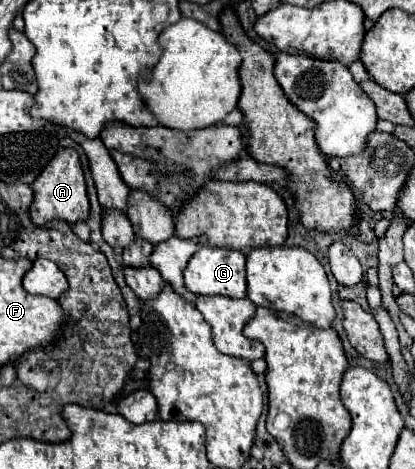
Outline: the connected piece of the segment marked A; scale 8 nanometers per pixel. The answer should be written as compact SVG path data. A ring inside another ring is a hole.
M74 148L60 150L48 162L46 170L42 170L42 174L36 178L32 190L34 190L34 204L30 208L30 214L32 214L32 222L40 228L46 228L54 220L64 220L68 224L76 224L76 222L86 220L90 214L86 180L84 180L78 152Z

